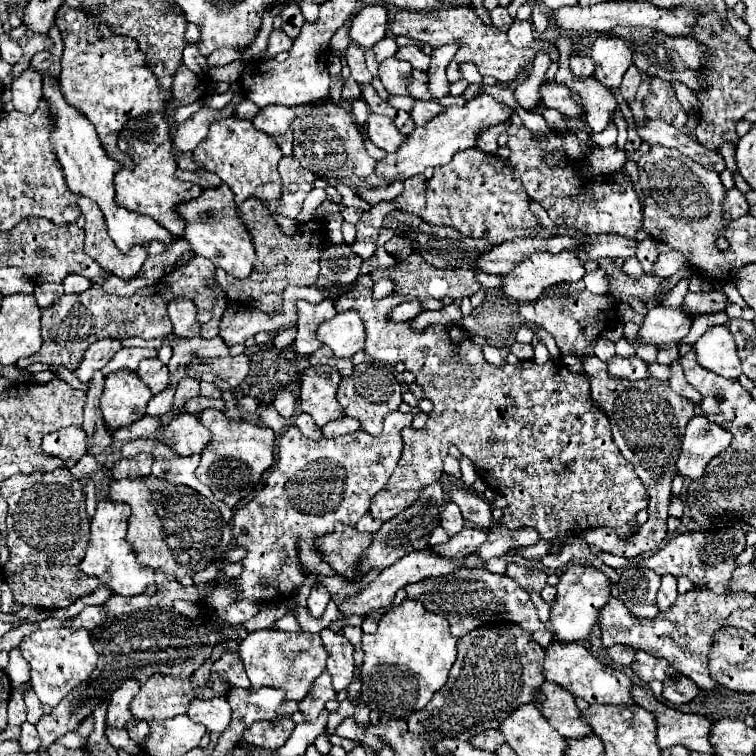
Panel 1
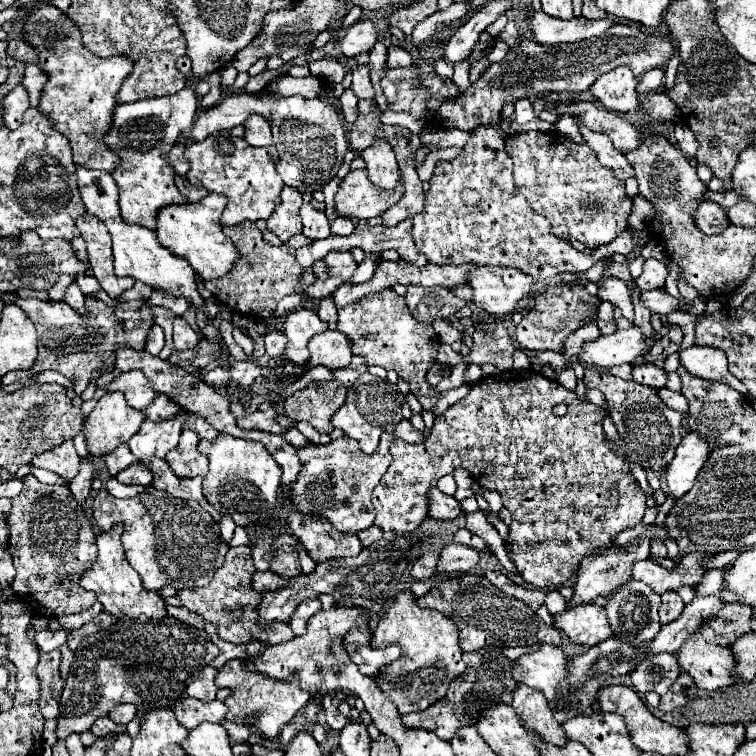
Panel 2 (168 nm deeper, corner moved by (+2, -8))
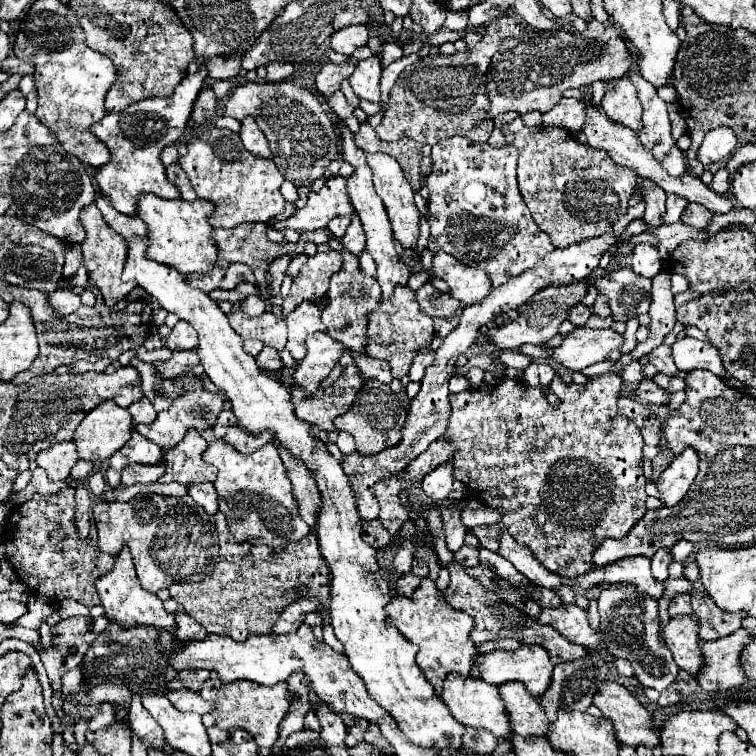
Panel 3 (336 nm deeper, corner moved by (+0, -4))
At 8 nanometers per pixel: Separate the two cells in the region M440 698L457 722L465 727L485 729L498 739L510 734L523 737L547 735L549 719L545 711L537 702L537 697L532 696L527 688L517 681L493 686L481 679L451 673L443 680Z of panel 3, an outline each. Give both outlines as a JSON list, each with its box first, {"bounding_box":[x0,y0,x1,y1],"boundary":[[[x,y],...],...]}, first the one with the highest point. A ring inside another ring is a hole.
[{"bounding_box":[441,673,512,738],"boundary":[[[456,673],[447,674],[443,680],[441,697],[453,718],[465,727],[481,728],[493,733],[496,738],[512,734],[510,722],[498,686],[487,684],[484,680],[465,677]]]},{"bounding_box":[498,682,549,737],"boundary":[[[505,682],[498,686],[498,692],[504,702],[512,734],[523,737],[547,735],[549,719],[537,697],[532,696],[522,683]]]}]

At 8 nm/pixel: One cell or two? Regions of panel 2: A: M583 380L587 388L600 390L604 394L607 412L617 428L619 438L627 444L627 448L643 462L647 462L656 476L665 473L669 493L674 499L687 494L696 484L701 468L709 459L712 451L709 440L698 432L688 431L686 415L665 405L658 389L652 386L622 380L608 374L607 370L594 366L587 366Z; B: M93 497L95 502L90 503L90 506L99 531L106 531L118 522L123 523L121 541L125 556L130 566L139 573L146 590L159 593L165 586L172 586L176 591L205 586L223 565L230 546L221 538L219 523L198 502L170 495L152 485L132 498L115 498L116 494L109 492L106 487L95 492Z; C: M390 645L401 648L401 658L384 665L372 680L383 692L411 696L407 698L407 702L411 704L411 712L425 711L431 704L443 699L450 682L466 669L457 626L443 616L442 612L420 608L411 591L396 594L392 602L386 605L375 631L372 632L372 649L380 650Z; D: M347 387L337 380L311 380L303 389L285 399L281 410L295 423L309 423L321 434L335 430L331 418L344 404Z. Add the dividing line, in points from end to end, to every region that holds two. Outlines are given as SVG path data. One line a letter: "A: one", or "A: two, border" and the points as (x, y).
A: two, border (687, 430), (676, 446), (674, 455), (664, 470), (665, 472)
B: one
C: one
D: one

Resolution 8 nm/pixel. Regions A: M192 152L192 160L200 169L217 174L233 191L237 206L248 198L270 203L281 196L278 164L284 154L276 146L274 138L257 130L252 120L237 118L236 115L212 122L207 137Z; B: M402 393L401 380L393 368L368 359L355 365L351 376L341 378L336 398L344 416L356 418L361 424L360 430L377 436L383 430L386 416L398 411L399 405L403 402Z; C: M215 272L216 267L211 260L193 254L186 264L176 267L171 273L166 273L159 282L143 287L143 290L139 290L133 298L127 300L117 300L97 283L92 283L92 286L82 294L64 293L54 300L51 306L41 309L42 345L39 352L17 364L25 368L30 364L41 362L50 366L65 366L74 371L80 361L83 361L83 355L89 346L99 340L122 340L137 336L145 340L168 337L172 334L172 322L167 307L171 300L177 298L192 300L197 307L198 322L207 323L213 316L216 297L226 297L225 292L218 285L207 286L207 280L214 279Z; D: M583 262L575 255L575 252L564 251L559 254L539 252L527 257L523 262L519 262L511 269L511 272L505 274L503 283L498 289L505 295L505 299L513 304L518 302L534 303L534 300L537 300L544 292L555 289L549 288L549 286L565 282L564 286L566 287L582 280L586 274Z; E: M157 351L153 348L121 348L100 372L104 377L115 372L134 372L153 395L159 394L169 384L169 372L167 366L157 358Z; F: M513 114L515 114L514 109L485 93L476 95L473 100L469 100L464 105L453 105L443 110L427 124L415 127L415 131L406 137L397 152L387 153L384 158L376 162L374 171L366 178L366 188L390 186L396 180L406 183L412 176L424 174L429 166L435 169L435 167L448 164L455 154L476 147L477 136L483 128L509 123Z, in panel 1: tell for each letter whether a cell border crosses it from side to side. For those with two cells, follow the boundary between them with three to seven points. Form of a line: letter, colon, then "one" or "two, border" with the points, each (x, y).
A: one
B: one
C: one
D: one
E: two, border (156, 358), (144, 358), (137, 365), (134, 372)
F: one

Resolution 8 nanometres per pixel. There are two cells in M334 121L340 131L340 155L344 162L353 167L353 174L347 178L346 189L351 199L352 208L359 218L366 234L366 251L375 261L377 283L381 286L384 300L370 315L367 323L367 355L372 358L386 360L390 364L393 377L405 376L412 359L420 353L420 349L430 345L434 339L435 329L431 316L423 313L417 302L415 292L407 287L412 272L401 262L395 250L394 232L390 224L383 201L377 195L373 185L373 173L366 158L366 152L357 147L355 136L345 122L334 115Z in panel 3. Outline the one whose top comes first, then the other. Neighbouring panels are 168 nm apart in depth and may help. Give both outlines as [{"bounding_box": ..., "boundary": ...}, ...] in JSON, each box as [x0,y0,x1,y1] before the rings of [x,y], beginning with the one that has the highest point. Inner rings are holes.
[{"bounding_box":[334,115,412,299],"boundary":[[[334,115],[334,121],[340,131],[340,155],[344,162],[348,162],[353,167],[353,174],[347,178],[346,189],[348,196],[351,199],[352,208],[359,218],[366,234],[366,251],[371,255],[371,259],[375,261],[377,272],[377,283],[381,286],[382,298],[390,299],[394,295],[394,290],[397,287],[407,287],[409,276],[412,272],[401,262],[397,250],[395,250],[394,232],[390,224],[383,201],[377,195],[373,185],[373,173],[366,158],[366,152],[357,147],[355,136],[345,122]]]},{"bounding_box":[367,287,434,379],"boundary":[[[397,287],[394,295],[384,299],[370,315],[367,323],[367,355],[386,360],[393,377],[400,379],[410,369],[412,359],[420,353],[419,350],[430,345],[434,336],[433,318],[423,313],[415,292],[409,287]]]}]

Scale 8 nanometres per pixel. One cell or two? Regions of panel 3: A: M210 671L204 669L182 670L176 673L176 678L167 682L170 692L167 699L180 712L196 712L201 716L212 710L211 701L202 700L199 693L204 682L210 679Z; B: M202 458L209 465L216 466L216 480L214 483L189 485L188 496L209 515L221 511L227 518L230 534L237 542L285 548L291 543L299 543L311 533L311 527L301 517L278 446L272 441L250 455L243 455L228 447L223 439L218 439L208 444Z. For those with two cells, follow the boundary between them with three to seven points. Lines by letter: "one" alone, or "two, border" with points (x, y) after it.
A: two, border (170, 691), (188, 688), (193, 689), (197, 693)
B: two, border (214, 483), (217, 493), (218, 510)

